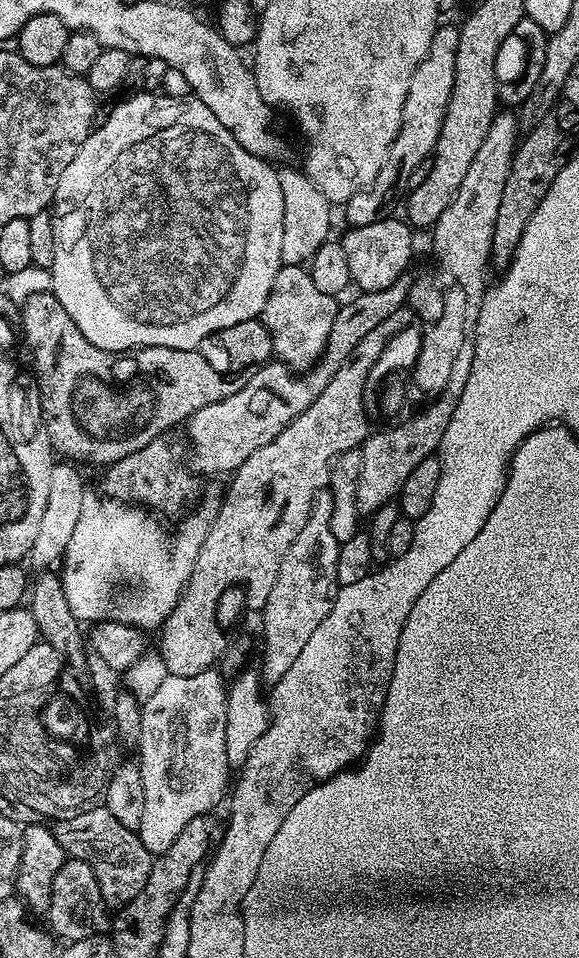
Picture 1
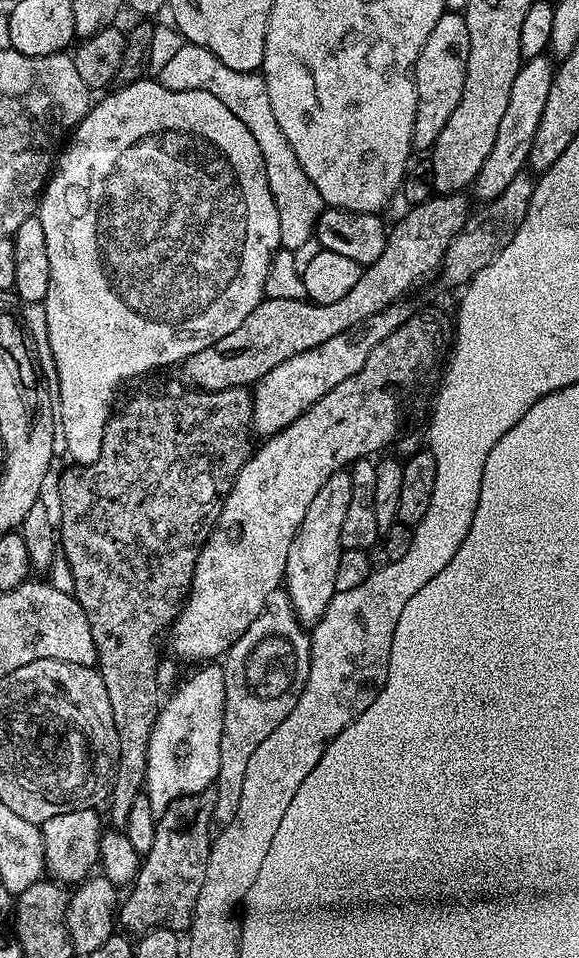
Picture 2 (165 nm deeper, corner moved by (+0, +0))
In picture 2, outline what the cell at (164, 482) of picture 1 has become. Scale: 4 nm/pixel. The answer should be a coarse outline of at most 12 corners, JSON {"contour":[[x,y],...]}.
{"contour":[[140,392],[58,544],[142,794],[156,639],[254,451],[252,393]]}

